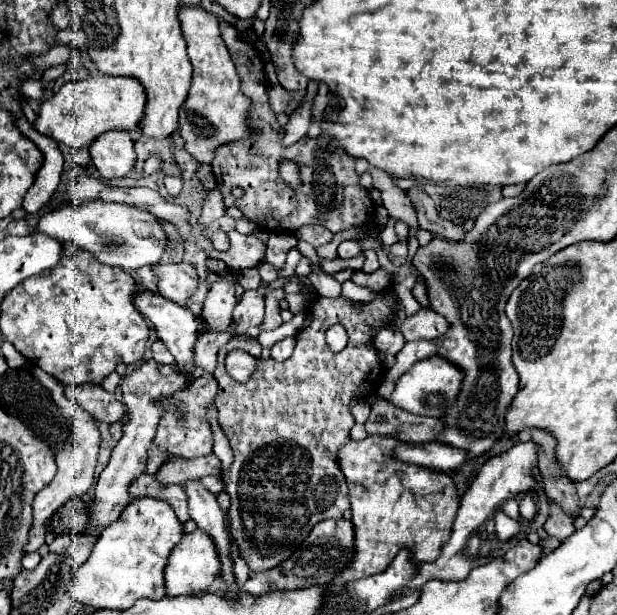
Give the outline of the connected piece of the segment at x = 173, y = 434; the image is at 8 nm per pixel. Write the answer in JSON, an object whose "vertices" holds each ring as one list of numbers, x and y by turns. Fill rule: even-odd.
{"vertices":[[203,373,201,377,197,377,191,385,189,391,185,393,177,393,175,397,169,397,165,401,165,415,159,423,155,441,151,443,149,449,149,457,147,457,147,473,155,473,169,457,183,457,183,459,193,459,193,457,203,457,203,455,211,455,213,453,213,431,211,431,211,423,207,421,205,413,207,413,207,405,215,403,219,385,215,381,215,377,211,373],[181,405,185,411,183,419,177,419,173,413,173,407]]}

